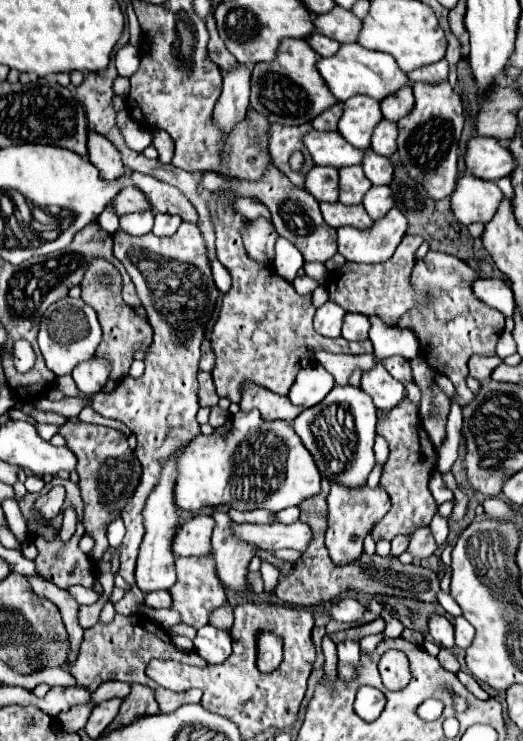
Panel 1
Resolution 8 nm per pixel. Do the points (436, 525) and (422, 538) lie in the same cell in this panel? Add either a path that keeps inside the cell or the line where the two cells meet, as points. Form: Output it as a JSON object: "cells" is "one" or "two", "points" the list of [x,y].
{"cells":"two","points":[[429,525],[431,533],[433,534],[434,538],[436,539],[436,543],[440,548]]}

